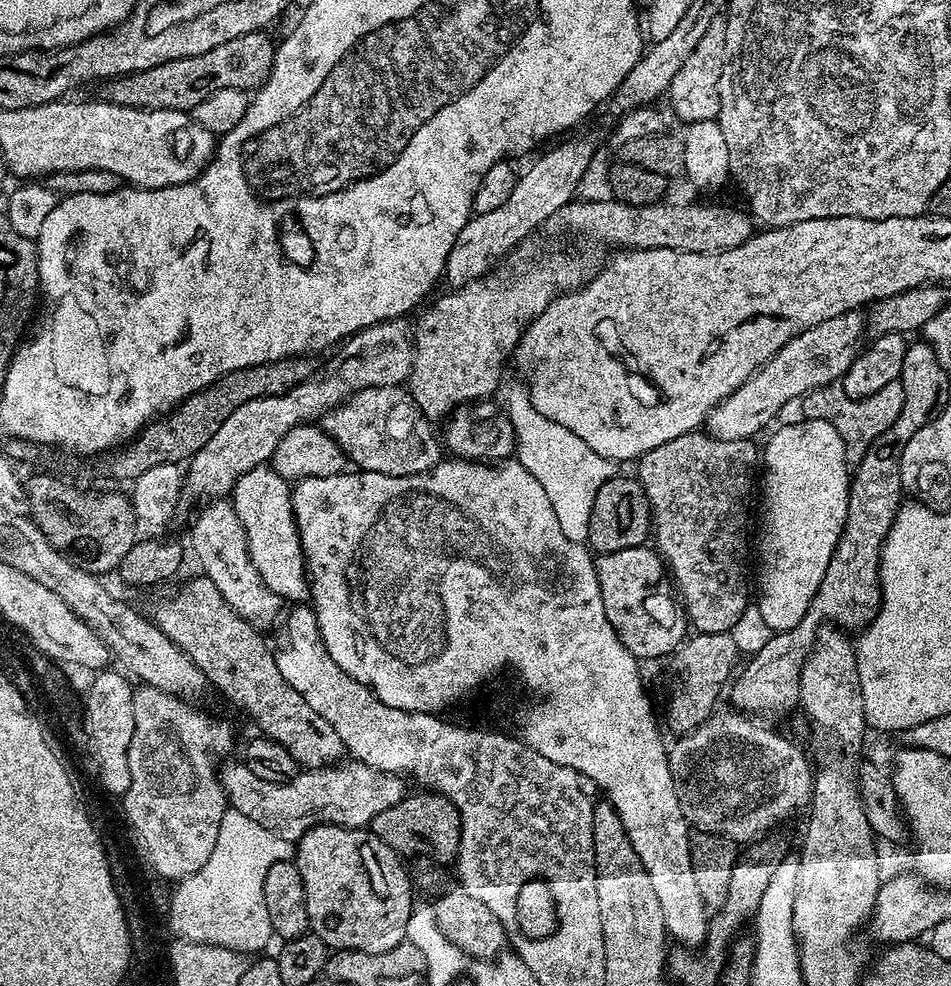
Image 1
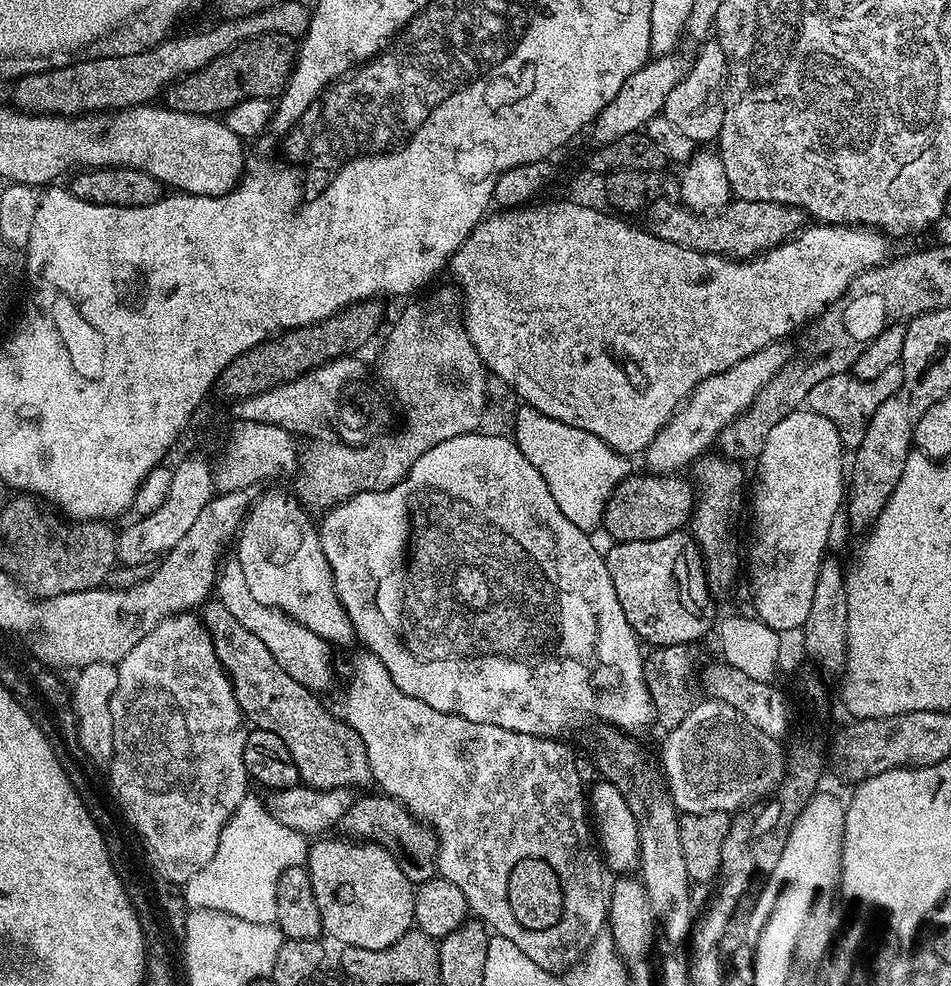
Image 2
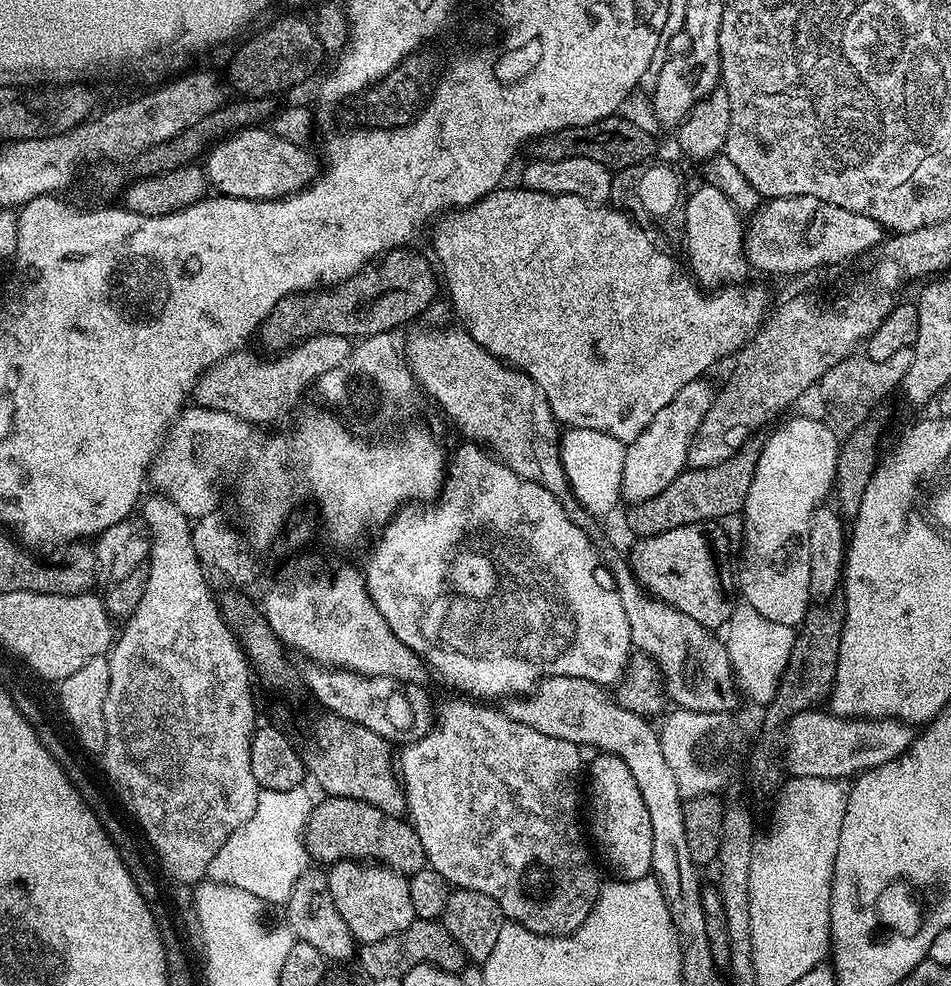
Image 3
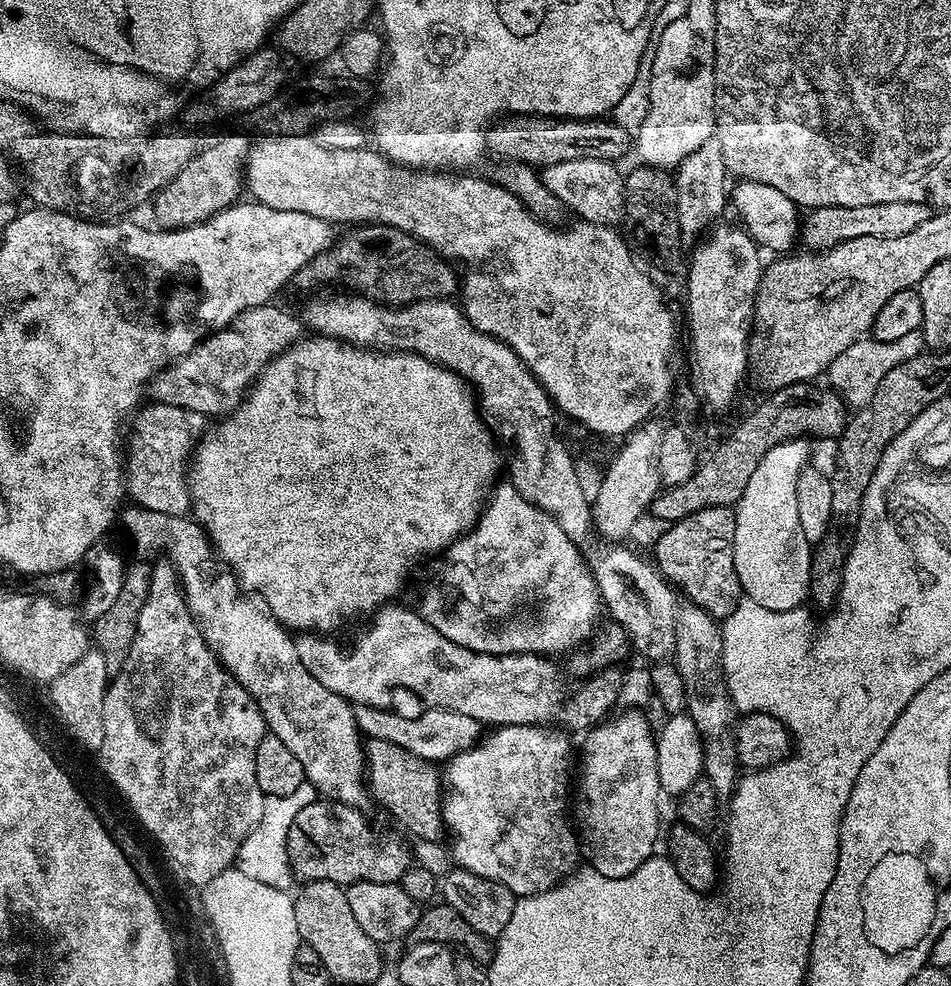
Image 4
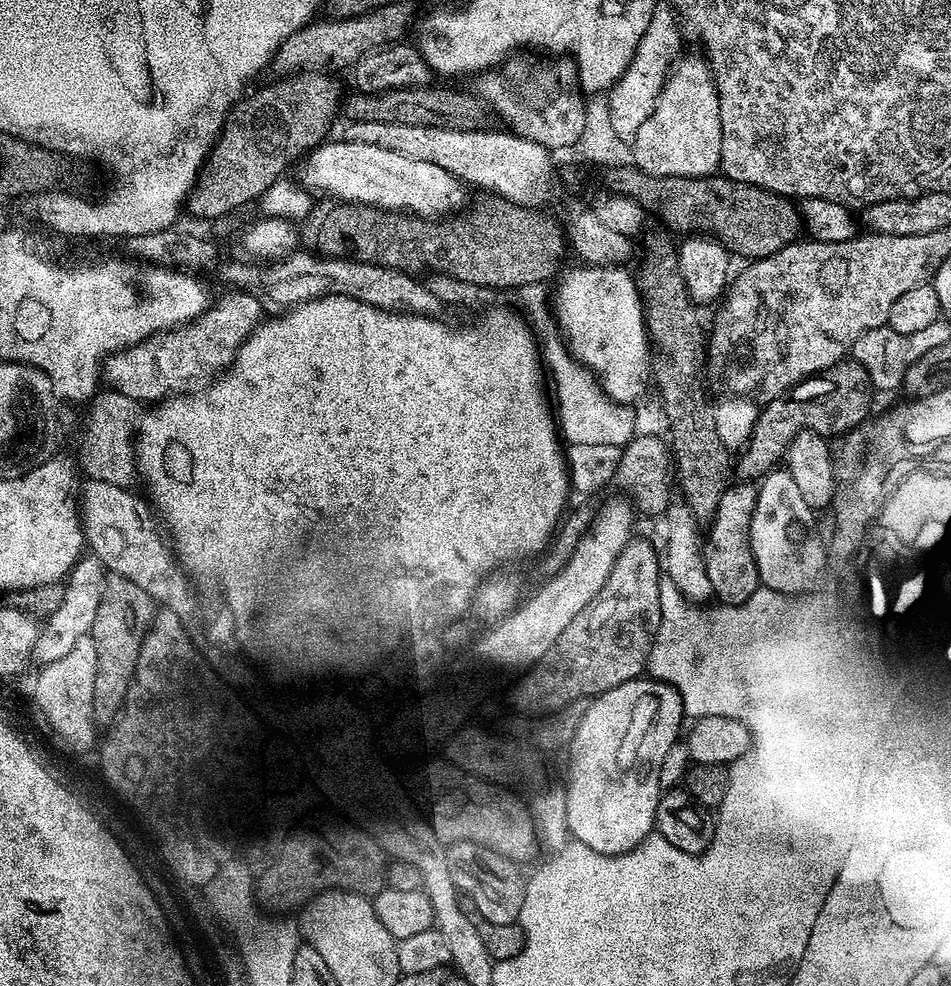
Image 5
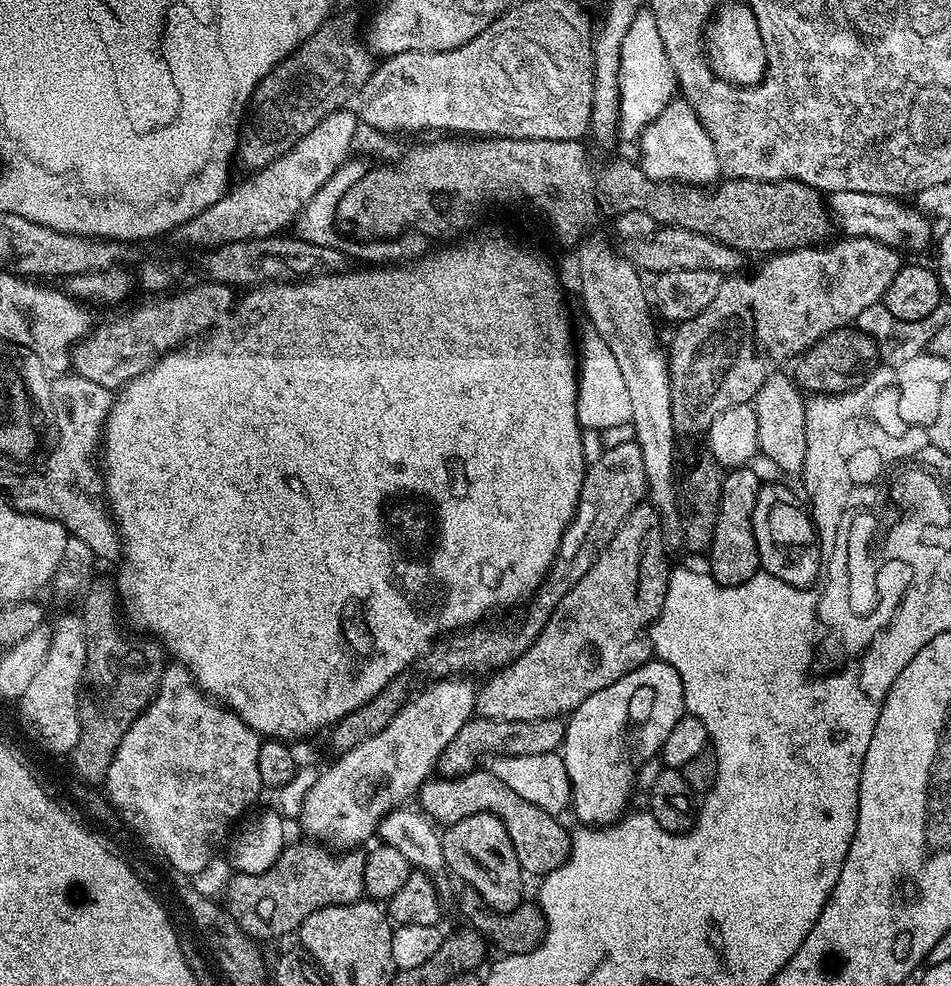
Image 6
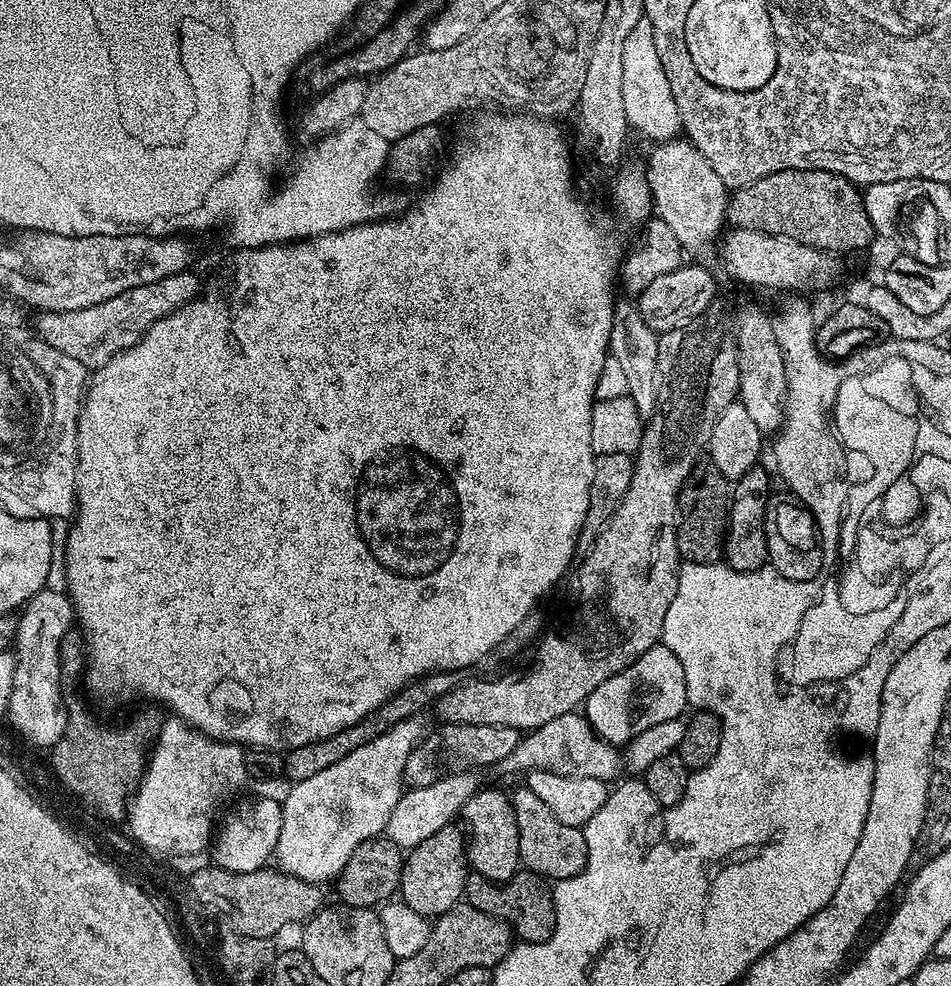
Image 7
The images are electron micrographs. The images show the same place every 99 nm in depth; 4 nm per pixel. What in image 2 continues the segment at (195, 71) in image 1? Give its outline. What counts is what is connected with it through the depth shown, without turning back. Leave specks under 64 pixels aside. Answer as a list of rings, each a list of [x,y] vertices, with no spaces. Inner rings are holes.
[[[266,33],[264,36],[250,37],[240,45],[214,58],[209,65],[202,67],[188,76],[183,76],[164,89],[162,104],[165,108],[173,108],[176,112],[189,112],[195,116],[216,116],[227,113],[229,108],[246,98],[276,98],[288,87],[288,78],[292,74],[298,59],[298,44],[293,37],[281,33]]]

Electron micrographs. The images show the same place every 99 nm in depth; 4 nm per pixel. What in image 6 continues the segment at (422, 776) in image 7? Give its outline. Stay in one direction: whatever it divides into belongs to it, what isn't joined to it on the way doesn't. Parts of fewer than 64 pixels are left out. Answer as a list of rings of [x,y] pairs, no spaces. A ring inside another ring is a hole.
[[[476,716],[468,720],[454,734],[450,746],[442,750],[438,758],[435,771],[441,777],[465,776],[468,772],[477,771],[480,759],[493,756],[521,756],[522,754],[542,754],[547,757],[548,753],[557,751],[564,743],[565,721],[560,718],[546,718],[534,722],[506,722],[495,720],[485,716]]]

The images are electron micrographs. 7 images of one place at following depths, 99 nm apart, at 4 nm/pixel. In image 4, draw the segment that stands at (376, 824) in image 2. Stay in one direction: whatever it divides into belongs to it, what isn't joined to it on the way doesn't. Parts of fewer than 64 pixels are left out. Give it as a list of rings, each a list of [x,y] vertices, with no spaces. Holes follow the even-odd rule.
[[[323,798],[298,810],[288,835],[288,857],[293,877],[300,882],[321,880],[341,886],[358,882],[399,884],[402,874],[413,867],[414,860],[402,841],[392,836],[379,840],[364,814],[359,808]]]

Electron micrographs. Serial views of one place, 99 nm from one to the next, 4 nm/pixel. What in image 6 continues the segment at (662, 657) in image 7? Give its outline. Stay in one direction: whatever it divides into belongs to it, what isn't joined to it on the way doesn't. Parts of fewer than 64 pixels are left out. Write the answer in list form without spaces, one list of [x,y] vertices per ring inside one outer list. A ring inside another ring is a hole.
[[[650,658],[642,666],[630,670],[630,674],[606,686],[606,690],[590,694],[590,698],[586,698],[586,702],[582,702],[582,706],[578,706],[567,717],[564,729],[562,755],[572,787],[571,815],[576,815],[580,819],[579,823],[584,826],[615,824],[625,815],[640,767],[651,756],[655,757],[659,753],[670,730],[674,730],[674,726],[685,712],[682,678],[678,678],[678,670],[674,670],[674,666],[665,660],[655,658]]]

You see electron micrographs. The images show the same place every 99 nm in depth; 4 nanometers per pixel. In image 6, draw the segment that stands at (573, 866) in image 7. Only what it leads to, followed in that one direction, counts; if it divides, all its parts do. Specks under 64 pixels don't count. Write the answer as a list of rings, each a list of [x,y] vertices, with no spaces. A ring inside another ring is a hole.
[[[487,770],[468,772],[465,776],[429,779],[418,793],[419,800],[421,804],[419,807],[424,815],[440,826],[454,824],[468,815],[483,812],[496,815],[506,828],[517,860],[529,877],[530,875],[536,876],[535,878],[549,876],[565,864],[572,849],[569,829],[564,829],[557,817],[546,810],[538,810],[538,806],[526,802],[526,798],[514,794],[510,786],[498,782],[498,778],[494,778],[492,772]]]

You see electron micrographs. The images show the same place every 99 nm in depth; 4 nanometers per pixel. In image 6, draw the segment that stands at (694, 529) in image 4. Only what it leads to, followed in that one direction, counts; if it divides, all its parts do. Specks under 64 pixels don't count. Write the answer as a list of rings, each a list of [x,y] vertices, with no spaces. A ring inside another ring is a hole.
[[[752,466],[731,469],[722,482],[720,513],[718,522],[714,526],[714,538],[706,559],[708,559],[707,567],[710,569],[711,576],[727,588],[745,584],[761,571],[758,542],[754,542],[752,519],[754,506],[758,502],[758,494],[762,487],[762,479],[760,480],[759,474],[754,469],[755,467]]]

